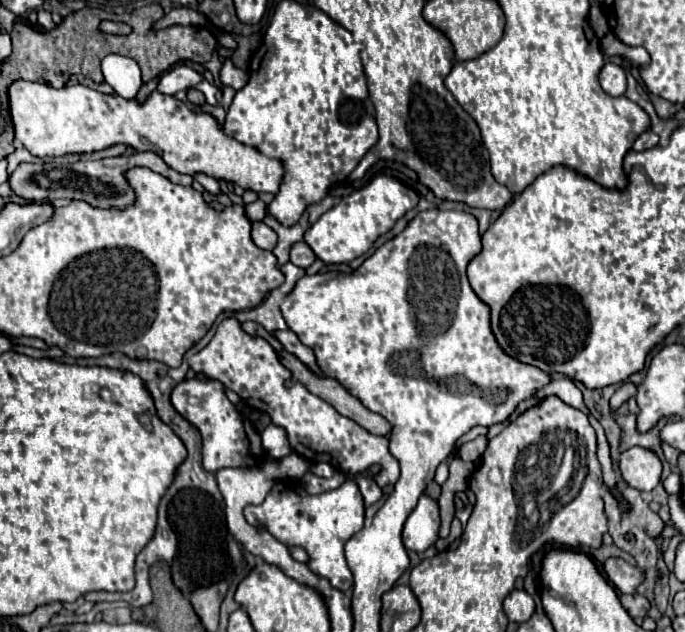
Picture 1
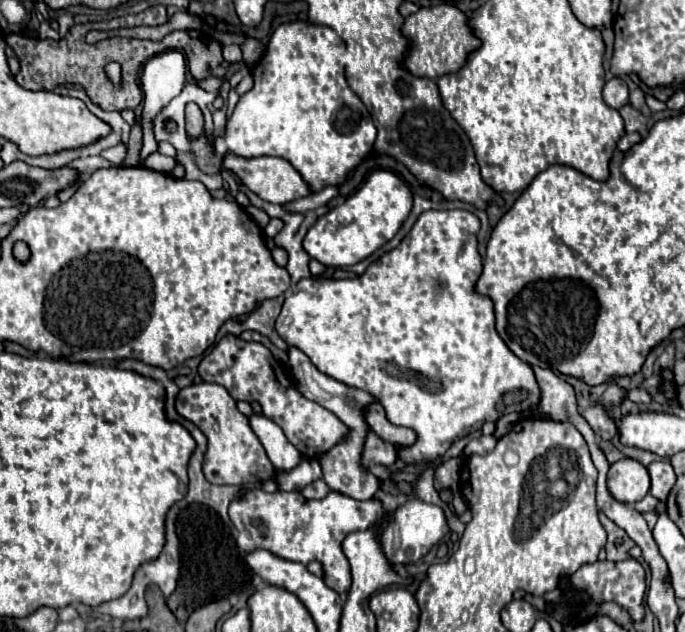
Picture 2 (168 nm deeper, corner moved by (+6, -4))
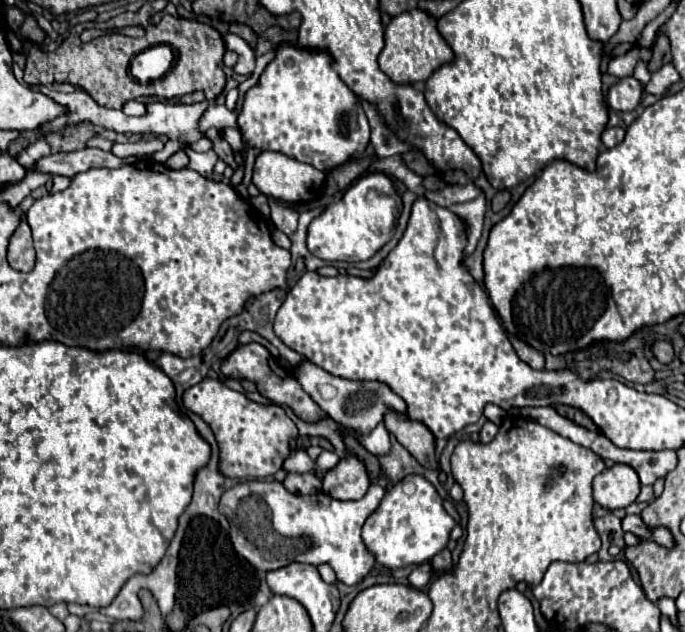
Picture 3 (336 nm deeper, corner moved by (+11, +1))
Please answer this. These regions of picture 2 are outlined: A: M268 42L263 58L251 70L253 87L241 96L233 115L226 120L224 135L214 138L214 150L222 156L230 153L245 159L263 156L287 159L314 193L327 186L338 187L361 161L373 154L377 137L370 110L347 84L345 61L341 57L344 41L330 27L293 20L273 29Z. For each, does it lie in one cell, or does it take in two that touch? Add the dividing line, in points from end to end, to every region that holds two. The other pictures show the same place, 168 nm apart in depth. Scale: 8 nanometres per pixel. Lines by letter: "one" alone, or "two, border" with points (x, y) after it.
A: one

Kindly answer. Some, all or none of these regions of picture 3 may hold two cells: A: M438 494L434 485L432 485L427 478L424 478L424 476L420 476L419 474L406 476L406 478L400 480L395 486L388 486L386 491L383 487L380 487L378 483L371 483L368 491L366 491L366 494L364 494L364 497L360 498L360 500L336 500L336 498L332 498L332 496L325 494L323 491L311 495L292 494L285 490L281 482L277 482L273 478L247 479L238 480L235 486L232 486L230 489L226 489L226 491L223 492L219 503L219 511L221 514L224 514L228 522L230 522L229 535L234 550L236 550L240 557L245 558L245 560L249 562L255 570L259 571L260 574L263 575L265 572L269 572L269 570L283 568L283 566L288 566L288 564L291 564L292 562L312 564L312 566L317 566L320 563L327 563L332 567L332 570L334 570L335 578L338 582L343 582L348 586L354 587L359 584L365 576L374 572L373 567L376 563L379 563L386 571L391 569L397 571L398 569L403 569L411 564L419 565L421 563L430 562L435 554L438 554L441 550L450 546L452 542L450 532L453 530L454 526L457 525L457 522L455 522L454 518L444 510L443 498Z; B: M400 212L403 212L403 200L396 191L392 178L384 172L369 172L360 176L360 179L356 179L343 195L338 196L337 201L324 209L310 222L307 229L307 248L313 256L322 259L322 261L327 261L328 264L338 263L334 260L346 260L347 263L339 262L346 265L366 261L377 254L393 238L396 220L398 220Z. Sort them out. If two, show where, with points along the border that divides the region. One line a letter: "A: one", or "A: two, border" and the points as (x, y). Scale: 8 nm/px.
A: two, border (386, 491), (375, 511), (366, 519), (361, 528), (363, 543), (374, 555), (377, 562)
B: one

